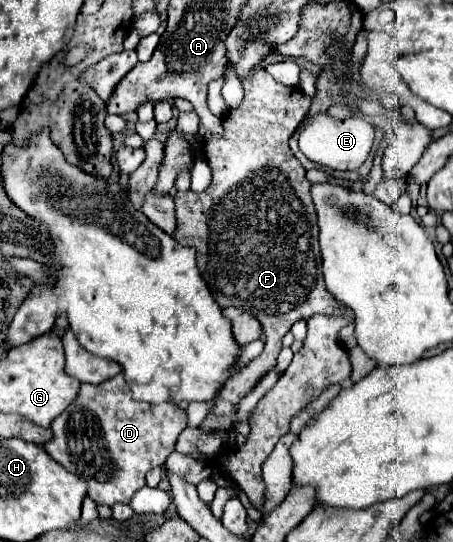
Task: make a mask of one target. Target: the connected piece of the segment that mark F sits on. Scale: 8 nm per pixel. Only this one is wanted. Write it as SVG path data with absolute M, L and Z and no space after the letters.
M265 70L253 72L243 80L245 100L231 112L225 120L225 138L205 144L205 156L213 172L211 186L197 194L191 190L175 194L175 214L177 228L173 238L183 246L193 246L197 250L197 266L203 280L207 282L215 302L221 308L237 306L253 314L265 332L265 350L261 356L251 360L241 372L225 382L217 406L203 420L203 430L231 430L235 424L235 404L243 398L255 382L275 366L277 354L281 350L281 338L289 332L293 322L309 320L313 314L331 316L337 312L337 300L325 290L323 272L321 272L321 252L319 252L319 226L317 212L311 200L311 182L305 176L305 170L291 154L287 140L305 120L311 108L311 98L307 98L299 88L289 88L279 82Z

